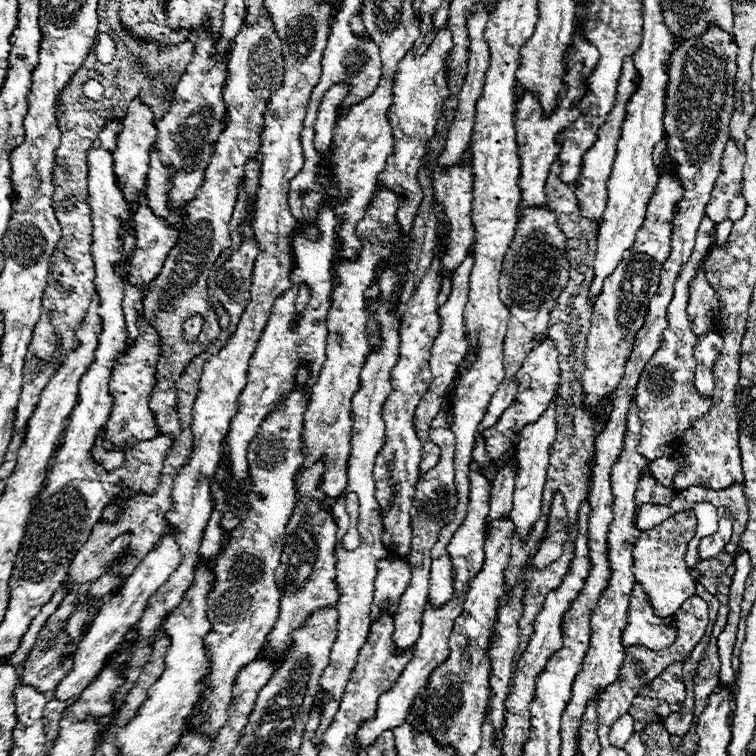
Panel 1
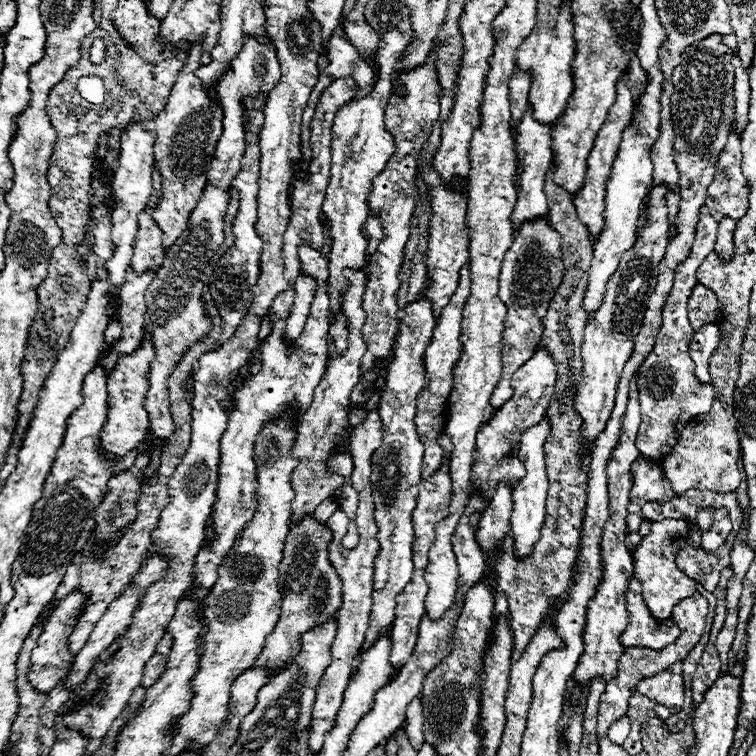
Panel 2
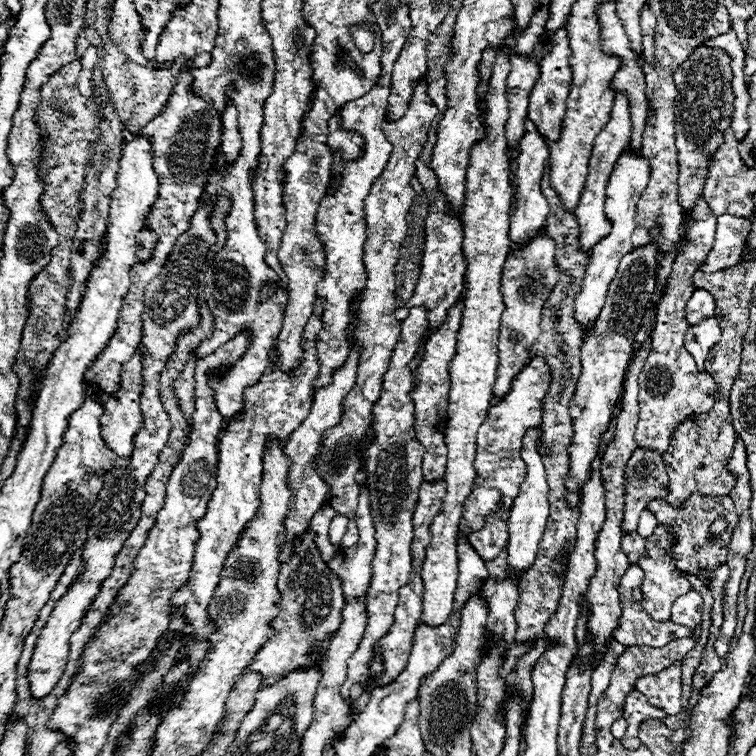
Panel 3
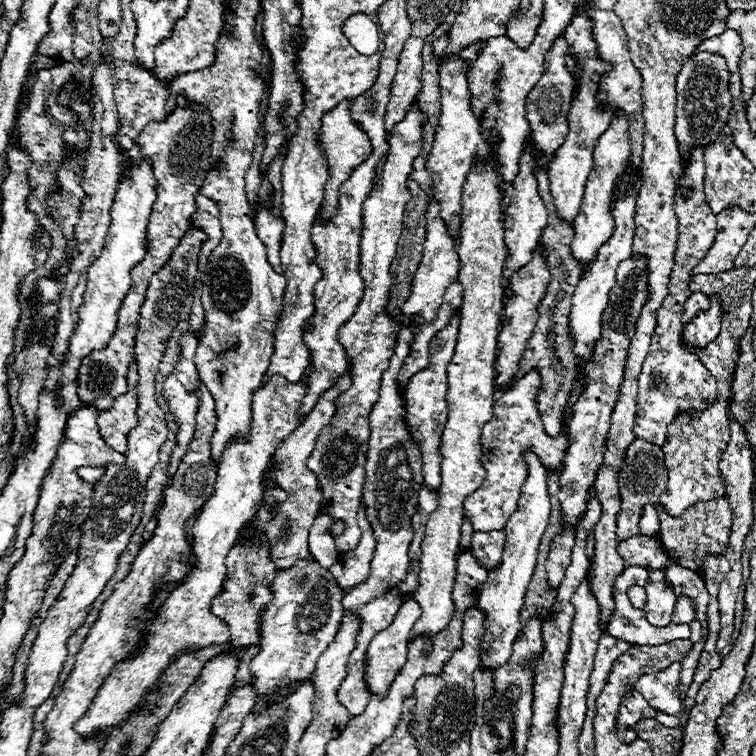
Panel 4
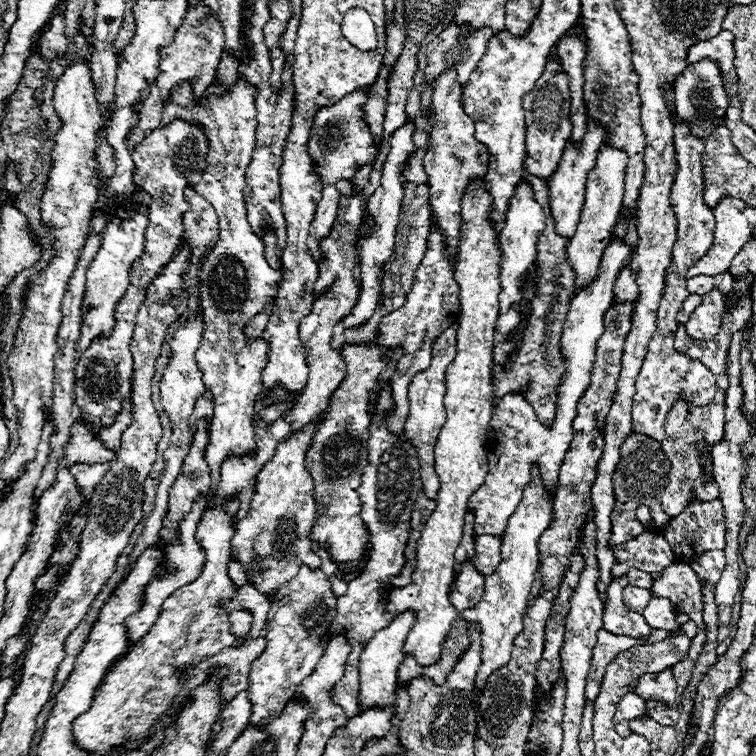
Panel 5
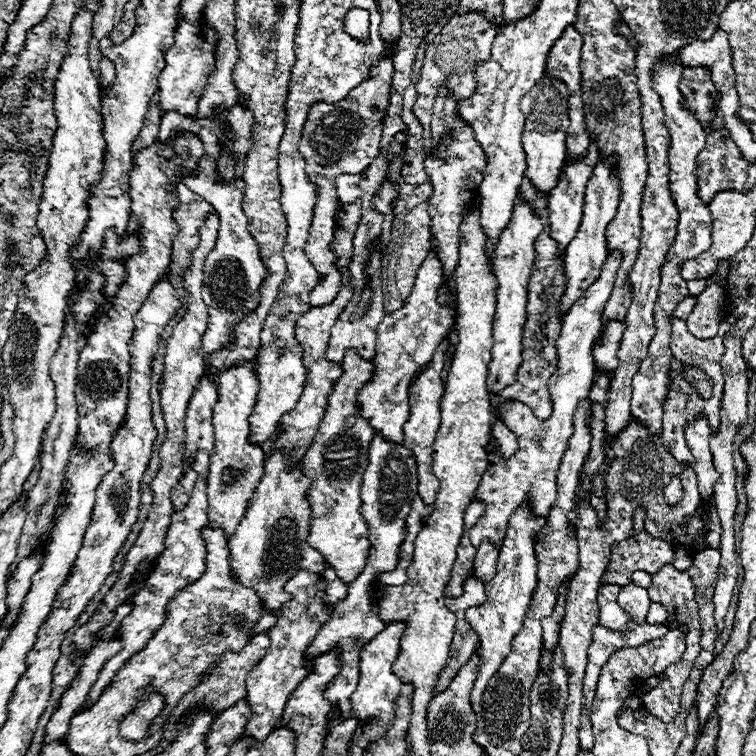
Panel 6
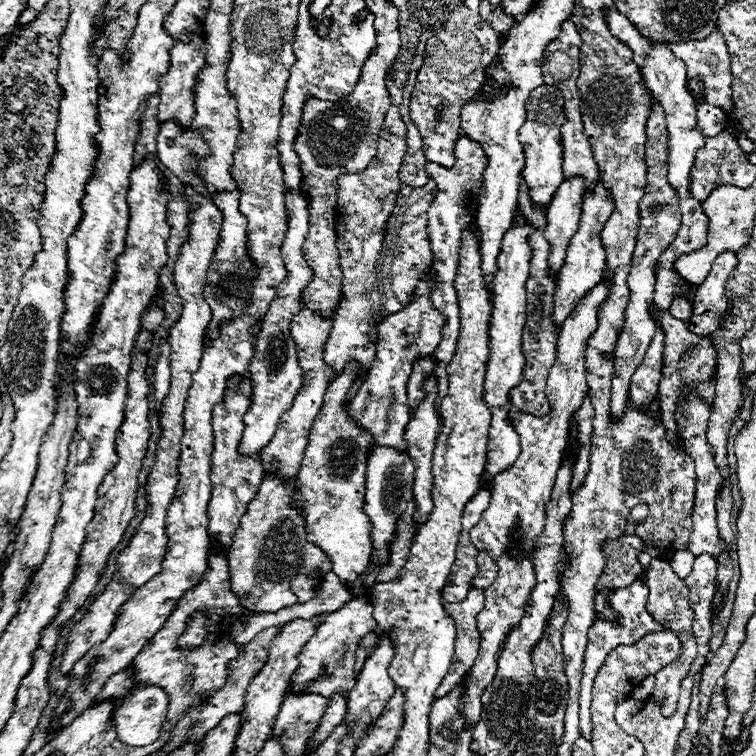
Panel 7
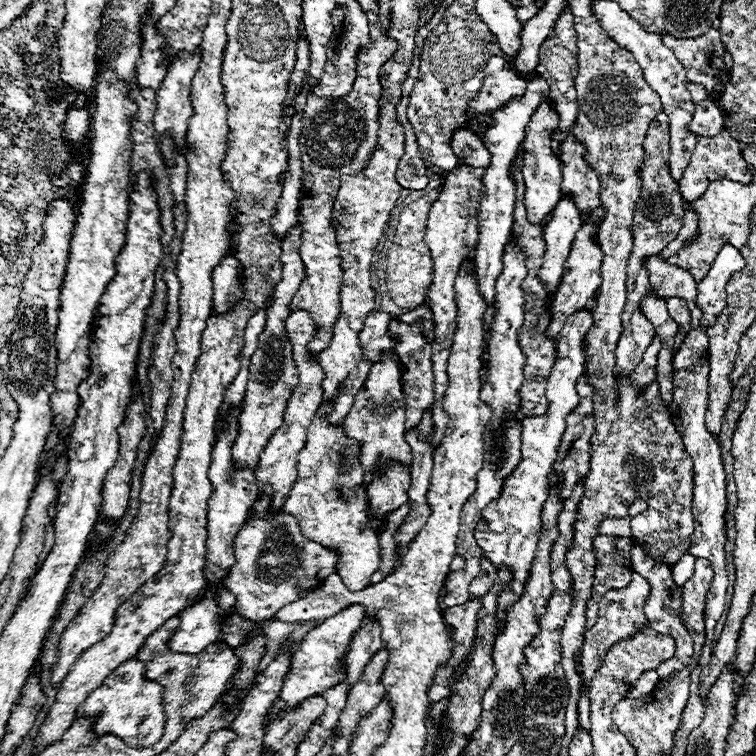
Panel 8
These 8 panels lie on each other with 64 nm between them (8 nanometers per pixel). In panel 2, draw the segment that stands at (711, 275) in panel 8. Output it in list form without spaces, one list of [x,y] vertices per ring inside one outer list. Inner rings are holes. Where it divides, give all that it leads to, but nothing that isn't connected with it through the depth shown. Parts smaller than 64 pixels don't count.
[[[706,324],[700,330],[694,330],[692,342],[690,342],[690,356],[696,364],[696,376],[700,382],[712,382],[708,374],[708,362],[712,352],[720,344],[720,330],[716,324]]]

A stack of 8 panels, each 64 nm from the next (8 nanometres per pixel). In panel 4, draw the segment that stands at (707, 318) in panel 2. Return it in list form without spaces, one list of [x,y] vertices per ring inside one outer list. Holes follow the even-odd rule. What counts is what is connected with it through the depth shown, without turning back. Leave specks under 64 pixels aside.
[[[694,292],[694,294],[688,298],[686,306],[684,306],[682,322],[690,322],[698,310],[708,310],[708,304],[710,304],[710,300],[708,300],[706,294],[702,294],[702,292]]]

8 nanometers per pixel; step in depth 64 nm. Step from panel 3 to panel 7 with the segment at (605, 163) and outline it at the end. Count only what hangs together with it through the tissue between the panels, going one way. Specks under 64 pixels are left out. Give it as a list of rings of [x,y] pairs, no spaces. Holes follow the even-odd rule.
[[[600,180],[598,188],[592,194],[586,194],[586,198],[582,202],[582,222],[580,222],[578,232],[570,240],[566,262],[564,262],[560,274],[558,274],[558,286],[556,286],[556,296],[554,296],[554,312],[552,312],[556,328],[562,326],[566,316],[580,302],[580,298],[588,290],[592,290],[594,286],[602,282],[602,274],[604,274],[602,268],[604,268],[604,262],[606,262],[606,252],[604,252],[602,242],[600,242],[600,232],[602,232],[606,220],[610,218],[610,214],[612,214],[612,202],[608,198],[608,190],[602,186],[602,180]]]

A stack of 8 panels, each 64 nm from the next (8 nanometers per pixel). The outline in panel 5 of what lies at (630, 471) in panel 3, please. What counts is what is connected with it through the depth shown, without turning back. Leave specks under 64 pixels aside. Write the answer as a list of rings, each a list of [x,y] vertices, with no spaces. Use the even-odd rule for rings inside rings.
[[[632,432],[624,444],[620,446],[620,460],[612,478],[612,486],[614,486],[614,496],[616,496],[616,504],[612,508],[612,536],[610,536],[610,546],[622,544],[630,538],[636,538],[644,528],[640,526],[640,522],[636,520],[636,508],[640,504],[650,508],[652,514],[652,522],[654,522],[654,532],[662,534],[662,530],[666,528],[666,524],[672,520],[664,510],[662,510],[662,502],[660,502],[660,494],[668,484],[668,474],[672,470],[672,464],[668,460],[668,456],[664,454],[662,446],[658,440],[648,438],[646,434],[638,434]]]

